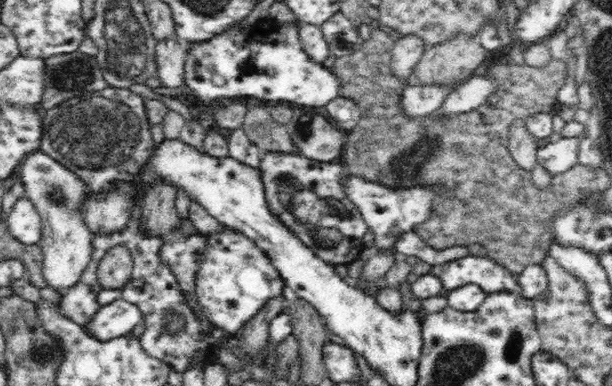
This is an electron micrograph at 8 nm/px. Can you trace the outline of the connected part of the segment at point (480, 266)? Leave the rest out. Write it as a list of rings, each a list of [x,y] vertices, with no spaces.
[[[469,255],[452,262],[431,267],[429,273],[440,282],[445,293],[467,284],[479,286],[487,294],[495,291],[519,292],[518,276],[511,275],[490,258]]]

